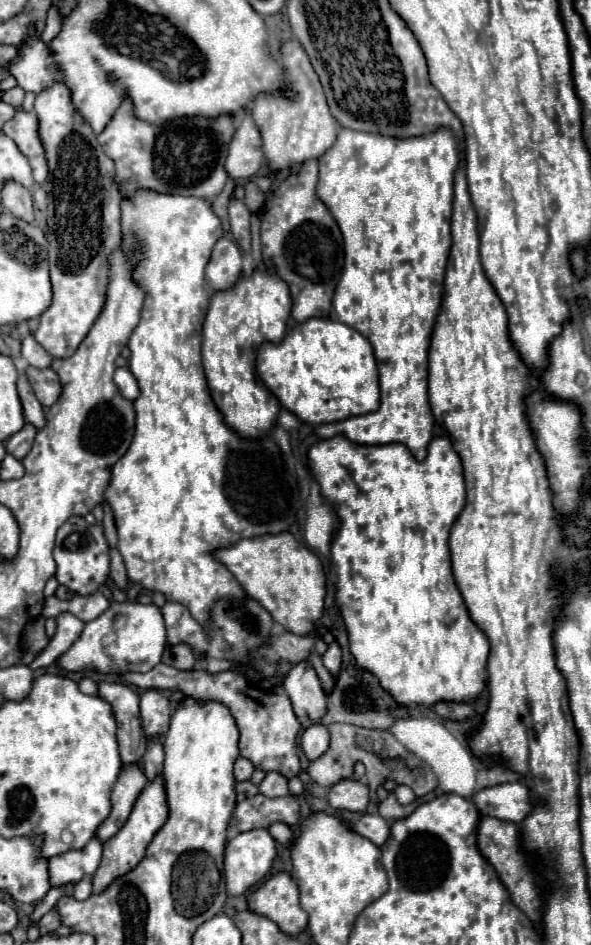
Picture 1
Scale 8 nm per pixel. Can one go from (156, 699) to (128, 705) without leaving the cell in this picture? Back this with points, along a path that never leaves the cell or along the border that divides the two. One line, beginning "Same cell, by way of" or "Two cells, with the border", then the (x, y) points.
Two cells, with the border (140, 693), (140, 722), (143, 726), (144, 738), (147, 738), (149, 741)

